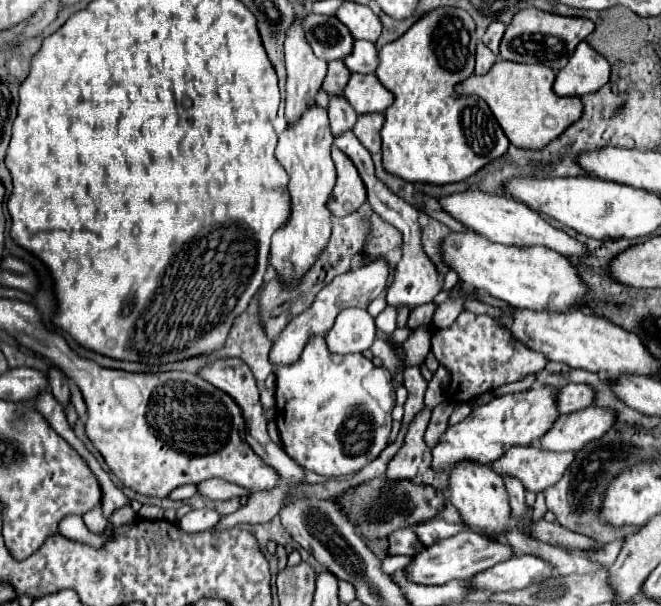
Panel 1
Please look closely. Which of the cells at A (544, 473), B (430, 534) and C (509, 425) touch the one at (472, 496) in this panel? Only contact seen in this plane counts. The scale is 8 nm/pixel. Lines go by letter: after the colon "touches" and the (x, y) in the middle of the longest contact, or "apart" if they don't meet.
A: touches (495, 471)
B: touches (467, 524)
C: touches (470, 461)

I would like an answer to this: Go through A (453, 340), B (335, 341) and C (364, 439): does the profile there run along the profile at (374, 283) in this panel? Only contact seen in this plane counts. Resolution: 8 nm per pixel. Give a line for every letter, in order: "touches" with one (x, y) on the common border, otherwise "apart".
A: apart
B: touches (338, 314)
C: touches (301, 351)

